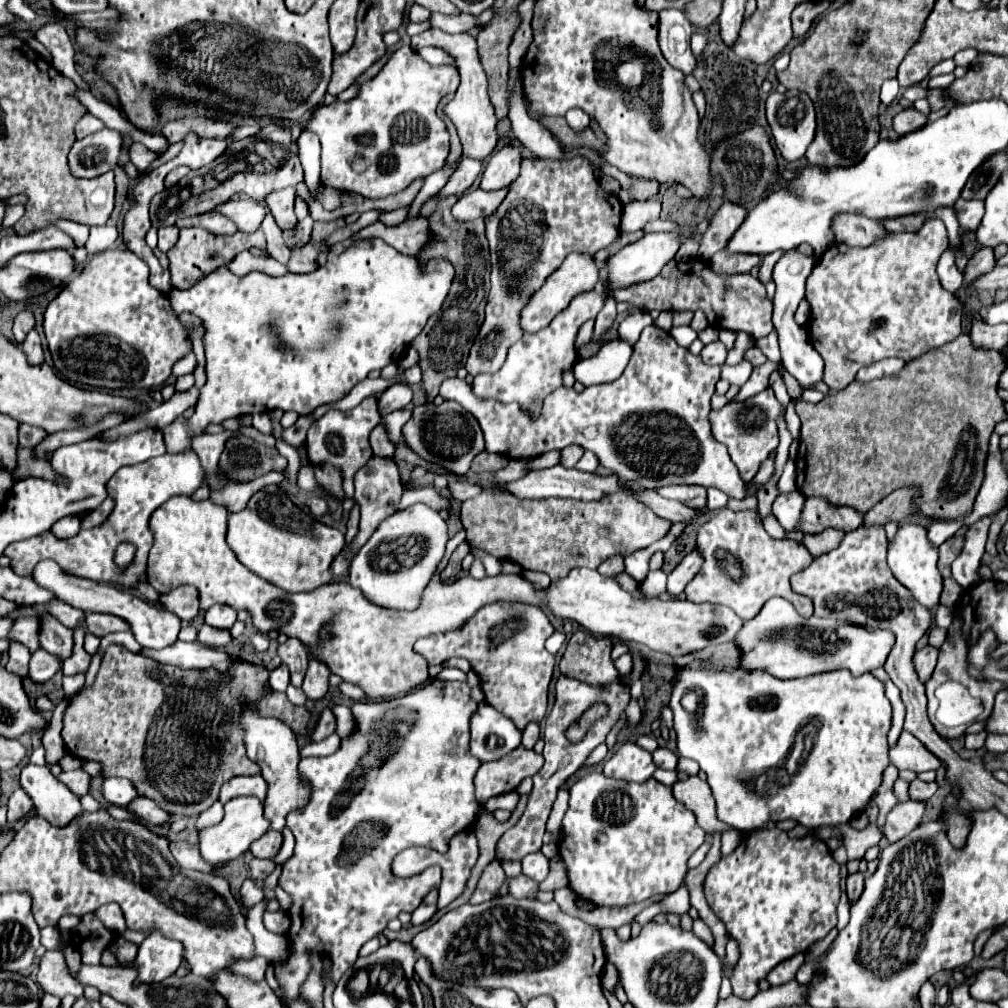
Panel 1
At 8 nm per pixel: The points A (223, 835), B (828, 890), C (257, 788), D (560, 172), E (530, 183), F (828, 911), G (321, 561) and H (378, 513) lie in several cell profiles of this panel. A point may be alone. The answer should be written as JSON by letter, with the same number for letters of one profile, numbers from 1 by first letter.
{"A":1,"B":2,"C":3,"D":4,"E":4,"F":2,"G":5,"H":6}

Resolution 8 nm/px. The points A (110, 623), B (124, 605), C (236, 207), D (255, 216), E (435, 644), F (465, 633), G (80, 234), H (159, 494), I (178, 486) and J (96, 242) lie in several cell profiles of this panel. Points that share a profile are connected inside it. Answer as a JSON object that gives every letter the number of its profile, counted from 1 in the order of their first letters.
{"A":1,"B":2,"C":3,"D":3,"E":4,"F":4,"G":5,"H":6,"I":6,"J":7}

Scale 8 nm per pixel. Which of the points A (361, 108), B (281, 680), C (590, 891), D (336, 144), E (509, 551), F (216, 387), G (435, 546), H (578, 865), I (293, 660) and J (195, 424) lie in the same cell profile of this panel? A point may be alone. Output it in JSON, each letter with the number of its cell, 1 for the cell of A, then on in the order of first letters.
{"A":1,"B":2,"C":3,"D":1,"E":4,"F":5,"G":6,"H":3,"I":7,"J":5}

